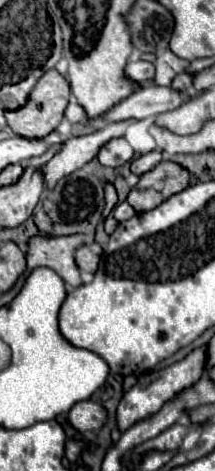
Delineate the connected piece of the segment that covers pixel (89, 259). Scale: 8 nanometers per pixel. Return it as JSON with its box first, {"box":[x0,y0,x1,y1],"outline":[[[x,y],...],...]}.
{"box":[75,242,101,272],"outline":[[[91,242],[91,244],[83,244],[77,248],[75,252],[75,262],[81,270],[87,270],[87,272],[95,272],[97,270],[97,264],[99,264],[99,258],[101,258],[101,246],[97,242]]]}

